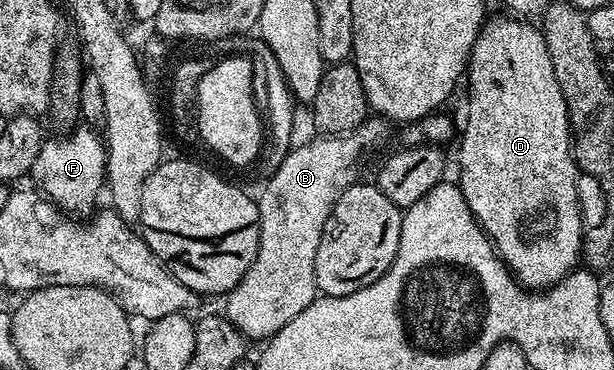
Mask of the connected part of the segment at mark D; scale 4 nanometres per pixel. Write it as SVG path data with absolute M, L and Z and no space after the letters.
M519 16L507 18L488 17L479 28L479 35L467 59L465 86L471 99L467 102L467 131L458 139L459 142L459 191L465 196L465 204L469 204L471 215L479 221L479 227L491 237L491 242L499 252L508 270L515 275L515 281L531 292L539 292L550 288L566 278L581 262L581 251L585 237L583 214L579 211L579 190L575 187L577 167L575 155L571 152L571 121L565 108L565 96L561 96L561 84L557 84L557 76L553 72L553 60L549 60L549 48L545 48L545 36L538 25L530 26L530 21Z

